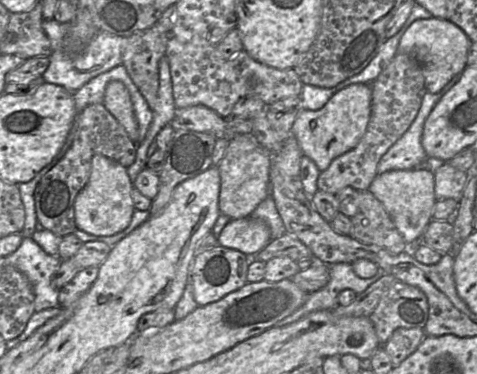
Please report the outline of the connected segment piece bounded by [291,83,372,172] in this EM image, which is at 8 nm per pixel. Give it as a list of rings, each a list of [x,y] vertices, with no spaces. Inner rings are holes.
[[[351,84],[335,93],[321,109],[301,110],[291,134],[296,138],[303,155],[312,159],[321,172],[332,160],[358,144],[367,130],[371,109],[371,84]]]

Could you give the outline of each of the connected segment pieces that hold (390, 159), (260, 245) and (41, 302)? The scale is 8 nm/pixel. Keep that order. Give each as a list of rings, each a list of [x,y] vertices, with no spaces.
[[[455,76],[437,93],[426,91],[416,118],[407,131],[381,157],[377,166],[377,173],[389,170],[413,169],[428,159],[422,146],[425,121],[442,96],[458,82],[460,76]]]
[[[250,216],[231,220],[218,237],[220,245],[236,249],[248,256],[258,254],[271,240],[267,223]]]
[[[25,237],[21,245],[13,253],[6,256],[6,258],[31,283],[35,297],[35,311],[59,306],[59,290],[52,285],[52,277],[62,262],[59,256],[46,253],[31,237]]]

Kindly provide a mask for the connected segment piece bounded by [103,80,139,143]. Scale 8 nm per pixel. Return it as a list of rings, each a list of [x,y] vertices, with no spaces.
[[[111,81],[105,90],[104,106],[124,127],[130,139],[138,143],[138,123],[130,94],[121,81]]]

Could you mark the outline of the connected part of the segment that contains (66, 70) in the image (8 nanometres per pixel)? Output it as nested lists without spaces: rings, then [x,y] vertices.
[[[55,19],[44,20],[42,27],[52,45],[50,65],[42,75],[45,83],[64,87],[70,92],[76,92],[94,77],[105,73],[122,64],[122,53],[127,37],[120,37],[106,31],[99,31],[89,44],[78,54],[70,55],[64,50],[65,36],[72,23],[59,23]]]

